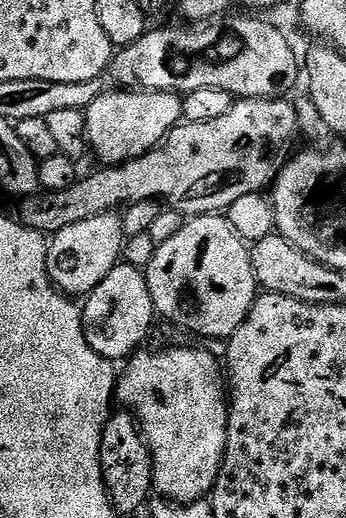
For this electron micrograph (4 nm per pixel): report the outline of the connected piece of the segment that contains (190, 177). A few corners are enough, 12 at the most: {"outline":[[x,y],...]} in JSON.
{"outline":[[284,98],[181,122],[134,160],[25,199],[51,234],[168,200],[188,218],[269,187],[296,132]]}

